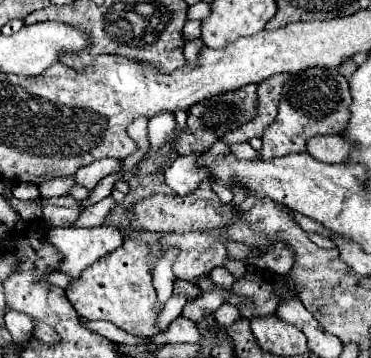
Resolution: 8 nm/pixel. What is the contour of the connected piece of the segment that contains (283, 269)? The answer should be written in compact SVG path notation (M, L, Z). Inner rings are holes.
M274 245L272 251L268 251L266 255L254 257L254 261L250 265L262 267L262 269L270 269L270 271L274 271L274 273L284 277L292 269L292 263L294 263L292 251L288 247L284 247L284 245Z

